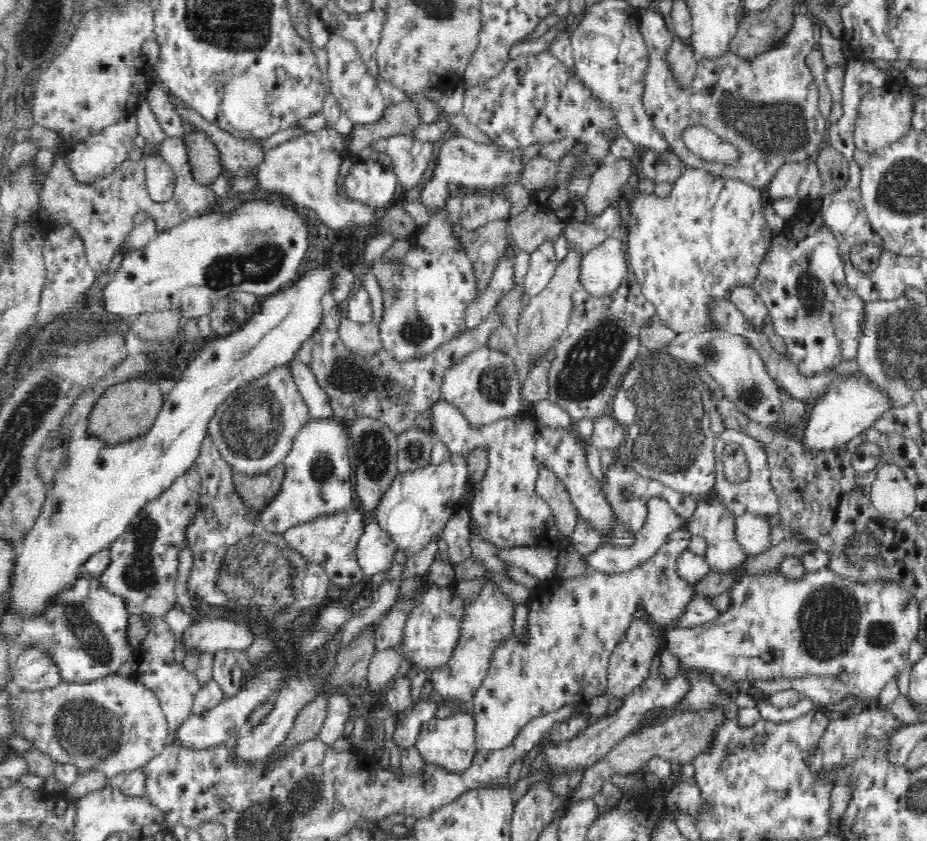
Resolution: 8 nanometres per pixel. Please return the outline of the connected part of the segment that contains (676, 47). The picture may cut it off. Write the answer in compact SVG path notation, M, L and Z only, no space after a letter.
M679 37L672 39L667 62L681 85L690 85L694 81L698 70L698 58L693 48L684 45Z

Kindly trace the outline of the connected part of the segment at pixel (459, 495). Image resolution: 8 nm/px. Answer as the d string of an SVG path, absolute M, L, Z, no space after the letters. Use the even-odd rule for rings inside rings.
M454 453L439 466L426 464L394 477L374 508L376 525L386 532L390 544L394 545L394 554L414 556L430 542L432 536L442 533L450 515L462 507L466 474L463 455Z

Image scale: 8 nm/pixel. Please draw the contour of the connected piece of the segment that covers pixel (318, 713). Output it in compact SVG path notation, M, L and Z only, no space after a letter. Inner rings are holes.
M320 697L308 707L298 714L298 720L288 733L287 742L302 742L303 739L318 737L326 717L326 699Z

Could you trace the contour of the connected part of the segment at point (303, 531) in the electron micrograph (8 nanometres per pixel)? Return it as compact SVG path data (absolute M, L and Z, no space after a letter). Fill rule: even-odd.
M351 509L318 517L290 527L290 530L284 533L285 539L293 548L304 554L308 561L322 566L334 584L340 586L357 584L366 580L354 553L357 538L362 534L362 515L362 510Z

